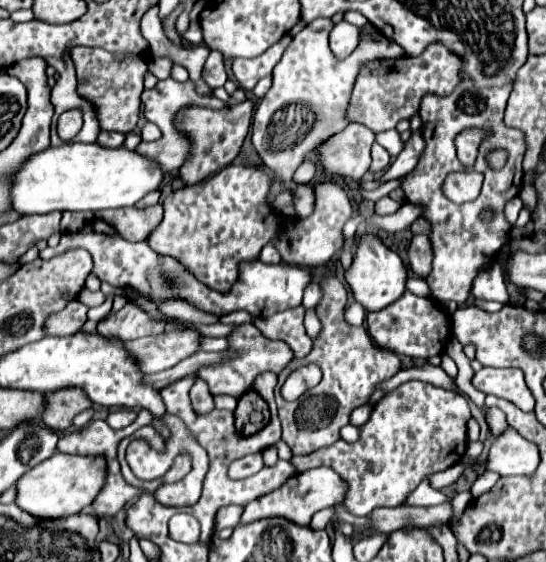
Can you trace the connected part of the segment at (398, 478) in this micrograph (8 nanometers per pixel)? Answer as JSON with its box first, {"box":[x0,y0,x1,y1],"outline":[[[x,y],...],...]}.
{"box":[293,381,469,515],"outline":[[[409,381],[393,389],[387,397],[383,397],[371,413],[371,419],[361,425],[361,439],[357,443],[337,441],[333,447],[325,447],[321,451],[293,457],[293,465],[299,471],[313,469],[313,467],[331,467],[335,469],[349,485],[347,497],[343,505],[353,515],[369,515],[377,507],[399,507],[409,497],[409,493],[421,483],[421,479],[429,473],[443,471],[457,463],[467,447],[467,421],[469,421],[469,401],[467,397],[435,387],[423,381]]]}

